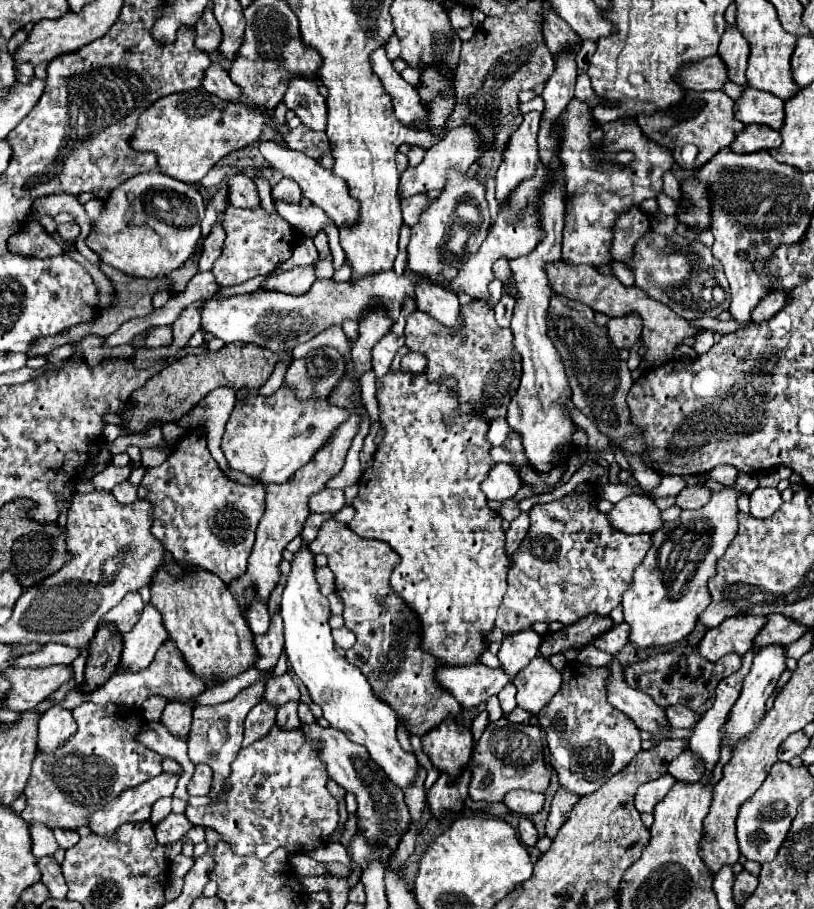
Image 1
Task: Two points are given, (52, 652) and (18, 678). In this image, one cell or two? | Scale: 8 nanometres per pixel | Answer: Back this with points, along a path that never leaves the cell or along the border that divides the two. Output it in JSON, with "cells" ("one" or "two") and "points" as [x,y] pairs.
{"cells":"two","points":[[9,665],[13,666],[14,668],[29,669],[42,669],[45,667],[59,665],[71,666]]}

